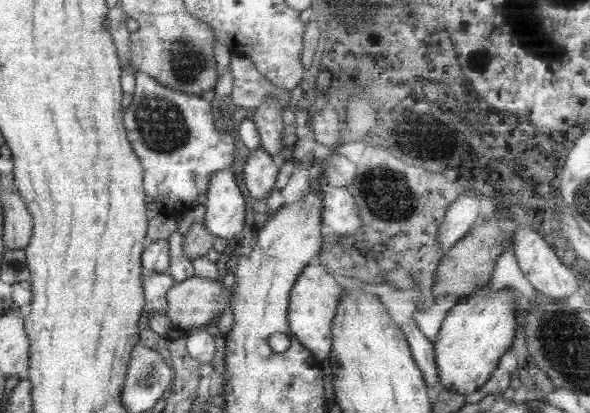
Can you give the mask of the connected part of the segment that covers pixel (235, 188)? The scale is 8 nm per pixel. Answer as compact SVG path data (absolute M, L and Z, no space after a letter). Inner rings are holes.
M220 170L212 176L207 202L206 227L218 238L230 240L244 230L246 202L244 190L234 170Z

